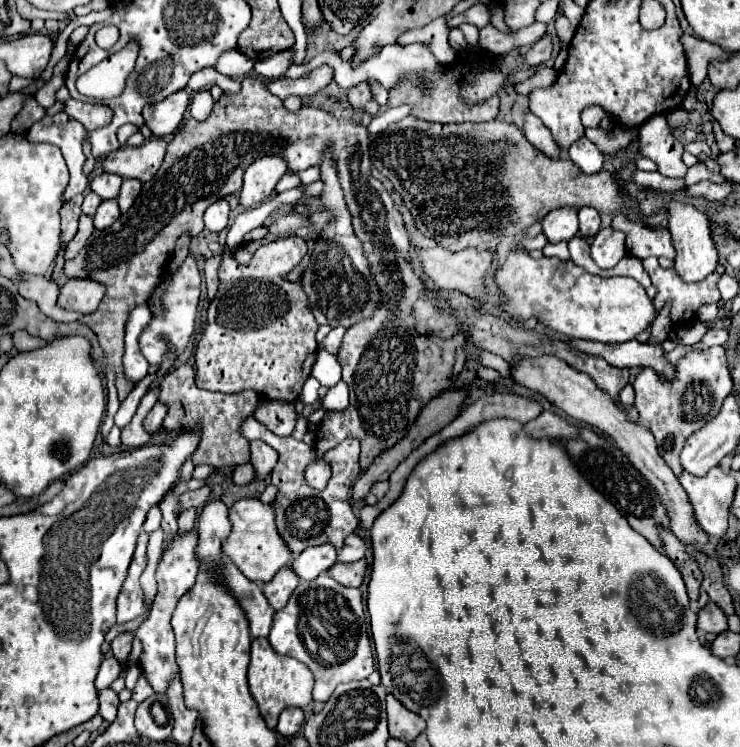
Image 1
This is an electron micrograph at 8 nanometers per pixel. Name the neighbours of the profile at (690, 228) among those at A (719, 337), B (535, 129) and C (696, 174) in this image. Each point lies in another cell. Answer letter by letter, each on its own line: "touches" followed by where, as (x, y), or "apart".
A: apart
B: apart
C: apart

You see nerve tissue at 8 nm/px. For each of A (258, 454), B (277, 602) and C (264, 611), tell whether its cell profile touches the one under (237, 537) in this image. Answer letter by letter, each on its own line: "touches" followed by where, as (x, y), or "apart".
A: apart
B: touches (276, 573)
C: touches (242, 572)

